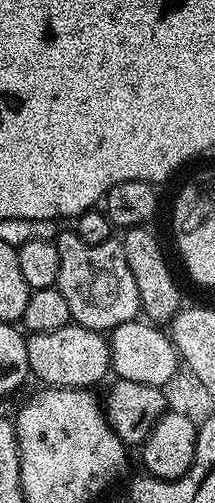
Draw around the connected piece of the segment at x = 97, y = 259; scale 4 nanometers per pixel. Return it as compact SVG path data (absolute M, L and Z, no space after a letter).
M68 229L61 230L54 242L60 255L57 287L66 298L66 305L77 326L104 333L139 316L142 308L138 285L126 262L121 240L113 237L101 245L87 245Z

